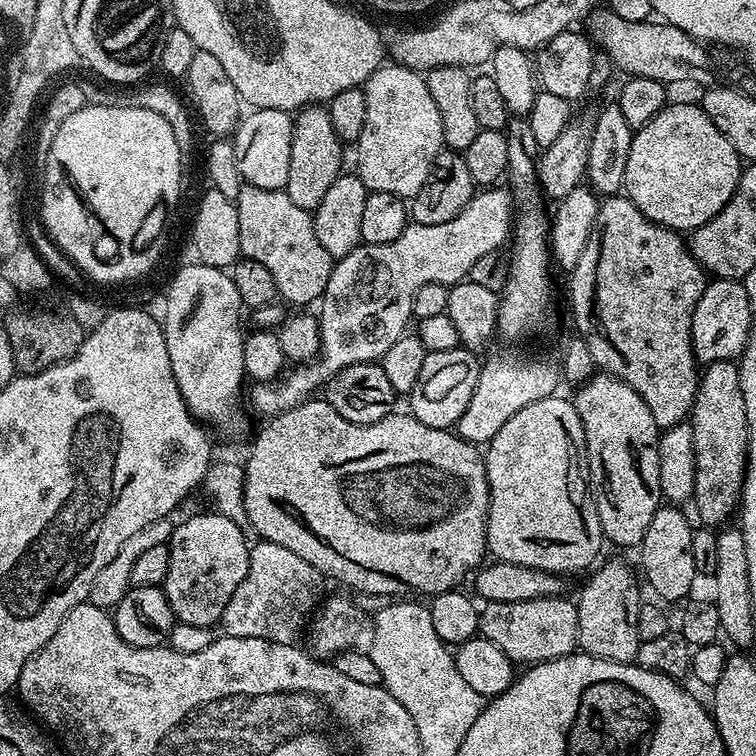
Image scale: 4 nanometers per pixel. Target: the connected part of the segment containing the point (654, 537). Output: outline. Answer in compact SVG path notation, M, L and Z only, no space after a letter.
M662 506L650 521L650 527L646 529L646 538L642 538L638 545L640 560L644 563L644 576L648 579L649 586L661 596L661 601L683 601L689 595L687 592L691 590L692 583L698 580L694 554L690 554L694 524L680 512L683 511L679 507Z

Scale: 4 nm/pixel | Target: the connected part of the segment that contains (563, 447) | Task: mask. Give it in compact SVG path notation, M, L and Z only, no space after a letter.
M553 394L542 398L538 402L530 402L530 406L522 406L498 434L488 441L486 451L483 453L486 466L486 478L490 486L490 506L488 507L488 551L496 560L514 562L518 566L530 566L538 570L546 570L553 574L565 574L564 572L580 572L583 568L593 567L592 559L600 552L600 547L605 547L604 531L598 518L596 509L596 497L588 475L588 447L584 441L584 424L578 418L578 410L571 399L568 400L561 394Z

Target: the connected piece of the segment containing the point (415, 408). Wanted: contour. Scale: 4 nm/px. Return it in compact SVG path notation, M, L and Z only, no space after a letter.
M461 347L454 350L429 352L426 362L422 362L422 374L418 374L418 382L414 382L414 390L410 394L410 400L412 400L411 416L426 426L451 429L462 418L466 406L470 406L470 398L474 398L474 386L478 386L481 367L482 364L477 353L467 352Z

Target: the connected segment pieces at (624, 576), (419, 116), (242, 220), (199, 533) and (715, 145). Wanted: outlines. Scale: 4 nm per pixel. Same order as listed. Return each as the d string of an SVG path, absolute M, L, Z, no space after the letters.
M608 560L600 569L598 568L585 582L580 597L575 597L574 600L578 610L579 647L589 656L613 660L619 664L635 661L641 642L638 618L642 603L636 576L624 560Z
M385 62L378 70L374 70L374 74L370 74L370 78L362 87L366 98L366 118L362 134L354 144L357 168L355 171L369 193L394 194L401 198L416 196L432 175L438 154L445 147L442 114L438 114L438 106L430 95L424 76L412 68L403 68L395 62Z
M241 183L235 201L241 257L266 266L274 278L274 286L278 286L280 296L289 305L315 305L323 297L326 282L330 282L334 257L326 254L322 242L318 242L313 213L297 206L287 191L262 190L262 186L253 184Z
M209 510L173 527L169 540L170 568L163 589L173 615L183 624L213 627L249 569L249 540L245 529L225 515Z
M669 103L646 126L635 129L630 142L630 158L626 158L623 191L628 199L654 222L663 228L672 228L681 234L691 234L710 222L730 202L740 181L742 159L714 121L696 104Z

